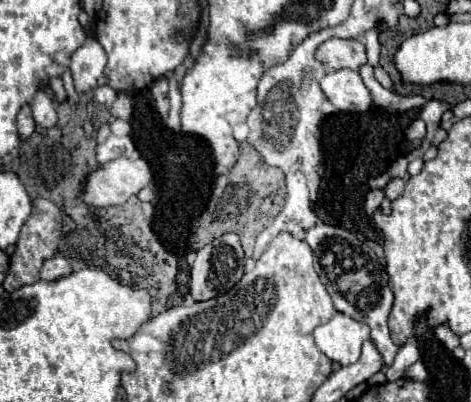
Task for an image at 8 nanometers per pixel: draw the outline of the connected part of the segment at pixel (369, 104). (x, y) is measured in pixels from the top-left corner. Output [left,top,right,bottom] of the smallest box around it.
[321,70,373,112]

